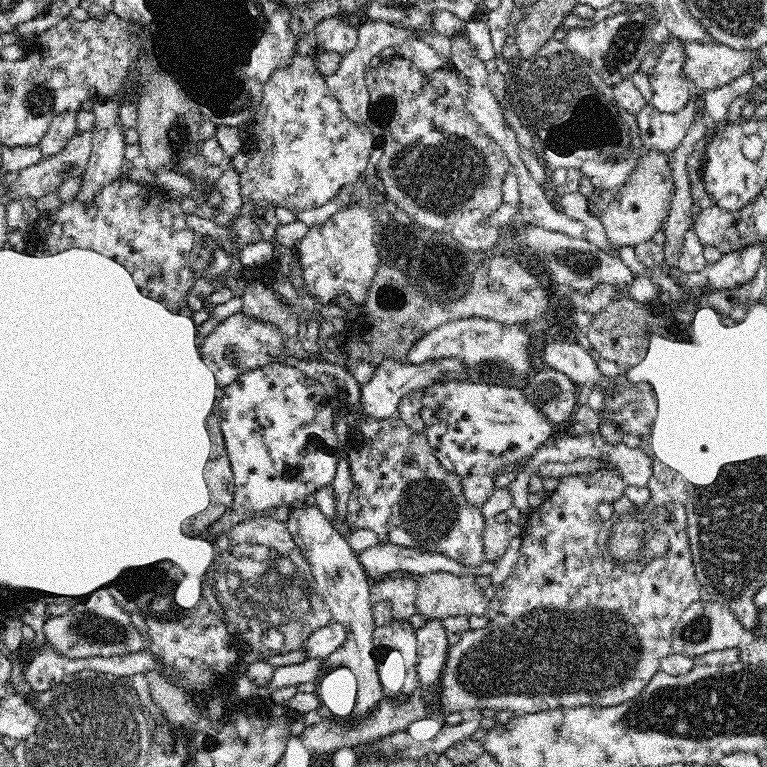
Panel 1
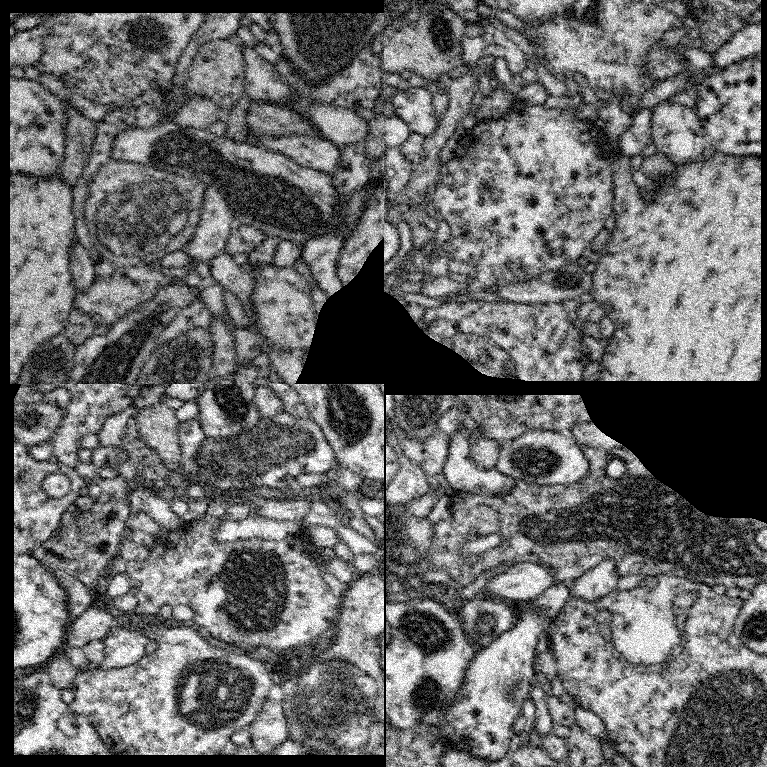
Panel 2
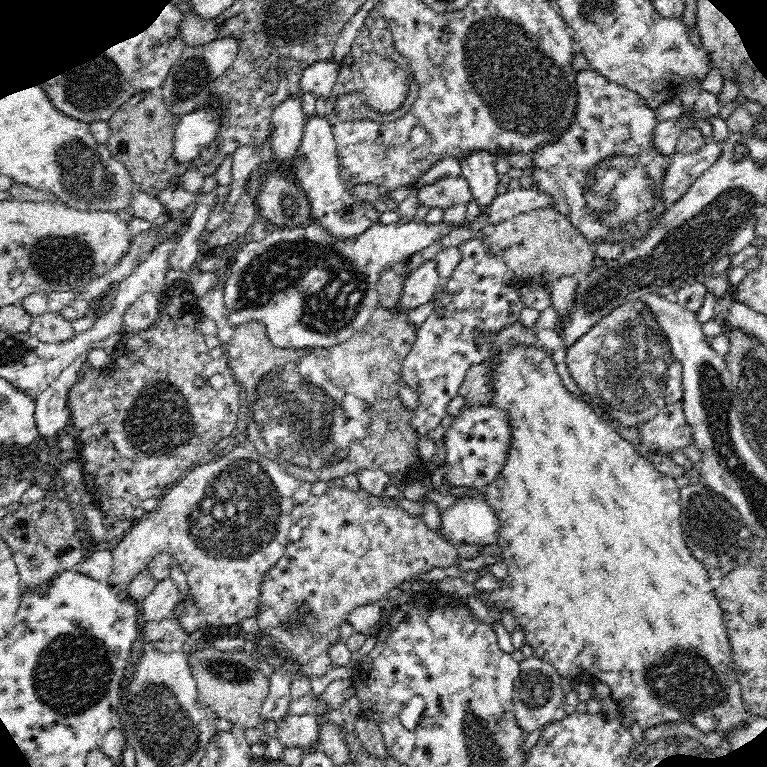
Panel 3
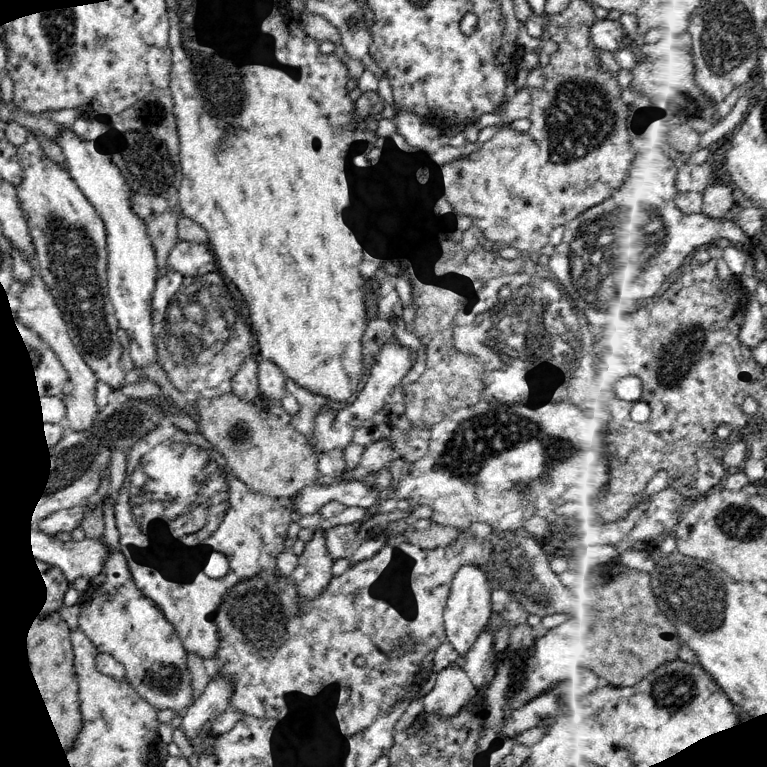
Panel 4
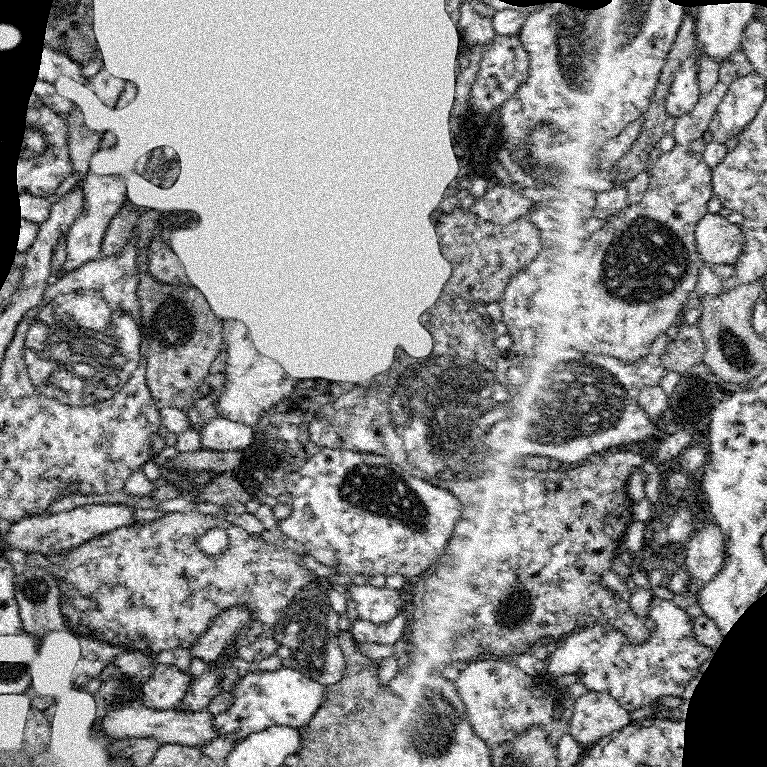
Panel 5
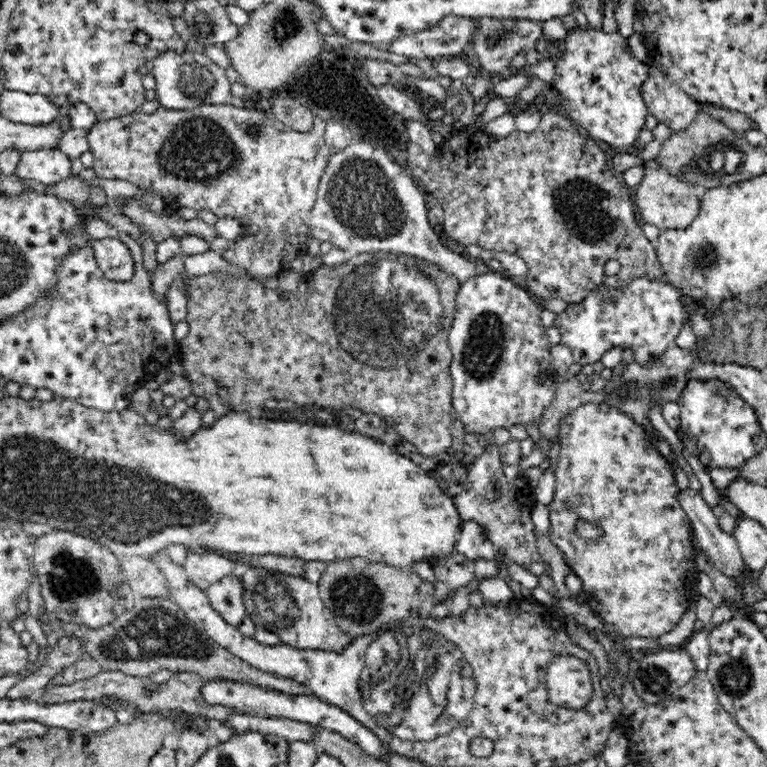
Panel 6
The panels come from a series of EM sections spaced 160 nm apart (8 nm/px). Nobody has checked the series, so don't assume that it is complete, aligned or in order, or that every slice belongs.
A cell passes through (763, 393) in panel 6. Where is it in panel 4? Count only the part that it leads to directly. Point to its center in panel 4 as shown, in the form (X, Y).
(549, 756)

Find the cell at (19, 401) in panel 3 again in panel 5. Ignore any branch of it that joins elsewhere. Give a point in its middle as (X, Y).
(634, 674)

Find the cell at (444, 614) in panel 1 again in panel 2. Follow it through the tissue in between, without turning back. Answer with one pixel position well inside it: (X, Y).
(217, 71)

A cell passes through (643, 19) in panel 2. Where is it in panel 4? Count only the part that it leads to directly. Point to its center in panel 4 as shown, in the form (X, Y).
(517, 188)

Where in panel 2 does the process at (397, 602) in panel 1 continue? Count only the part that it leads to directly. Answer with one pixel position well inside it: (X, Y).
(200, 112)

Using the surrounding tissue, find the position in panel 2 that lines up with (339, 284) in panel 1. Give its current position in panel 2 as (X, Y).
(297, 746)

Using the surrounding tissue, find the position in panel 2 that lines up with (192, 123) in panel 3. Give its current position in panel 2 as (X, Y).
(515, 482)

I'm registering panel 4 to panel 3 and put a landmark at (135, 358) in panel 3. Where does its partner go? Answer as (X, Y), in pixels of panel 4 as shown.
(685, 412)

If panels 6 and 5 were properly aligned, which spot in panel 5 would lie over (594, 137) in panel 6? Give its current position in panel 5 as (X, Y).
(572, 641)

